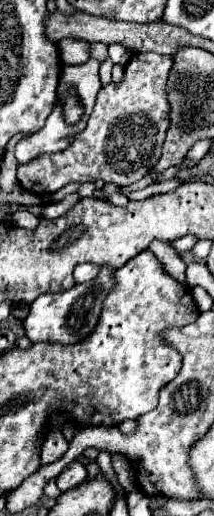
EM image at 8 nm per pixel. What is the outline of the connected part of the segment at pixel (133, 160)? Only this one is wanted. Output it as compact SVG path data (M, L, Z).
M155 52L133 54L131 62L123 70L121 82L109 82L99 90L85 130L73 138L67 150L41 154L29 164L17 168L21 186L33 194L51 194L69 182L103 180L129 186L141 180L157 164L165 132L169 128L169 102L165 84L171 64L171 56Z

